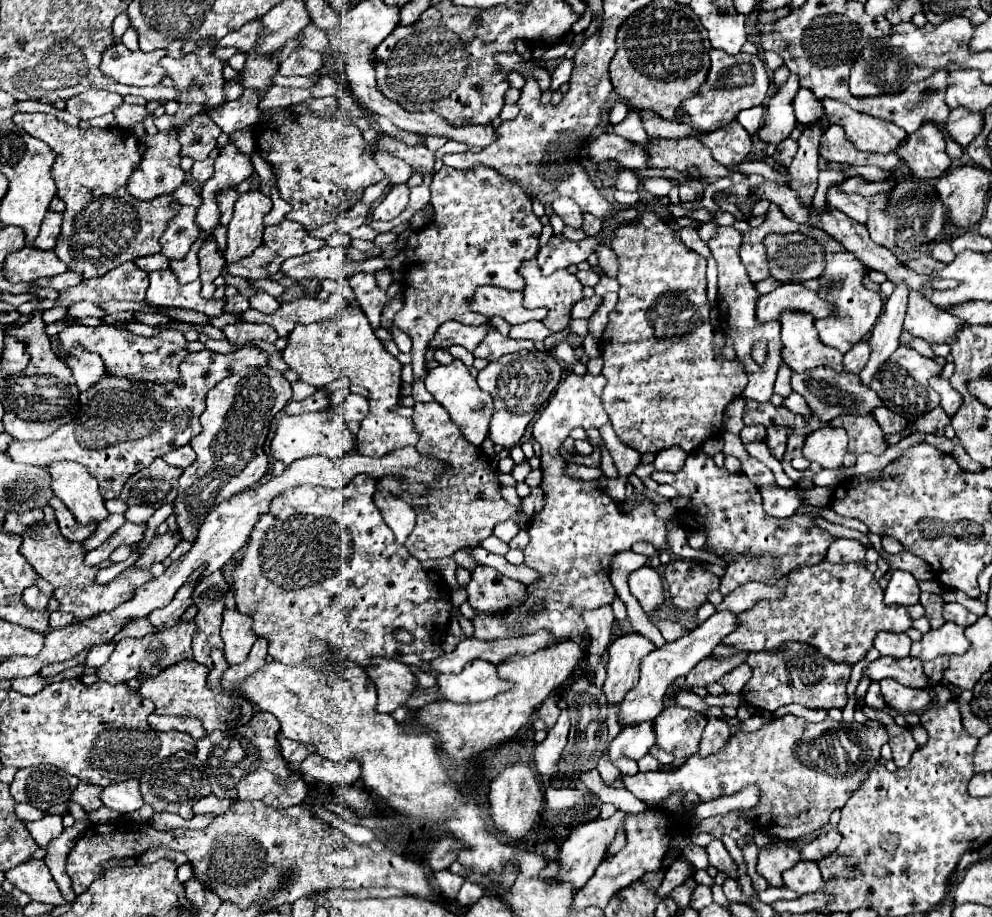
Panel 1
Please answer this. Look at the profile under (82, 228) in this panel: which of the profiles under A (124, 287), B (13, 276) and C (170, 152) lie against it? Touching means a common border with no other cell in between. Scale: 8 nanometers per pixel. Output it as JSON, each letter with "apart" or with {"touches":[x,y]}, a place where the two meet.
{"A":{"touches":[108,270]},"B":{"touches":[59,259]},"C":{"touches":[135,196]}}

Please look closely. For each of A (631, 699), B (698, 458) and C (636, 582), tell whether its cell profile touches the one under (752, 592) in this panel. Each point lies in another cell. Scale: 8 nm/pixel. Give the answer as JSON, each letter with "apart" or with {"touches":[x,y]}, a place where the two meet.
{"A":{"touches":[728,610]},"B":{"touches":[756,581]},"C":"apart"}

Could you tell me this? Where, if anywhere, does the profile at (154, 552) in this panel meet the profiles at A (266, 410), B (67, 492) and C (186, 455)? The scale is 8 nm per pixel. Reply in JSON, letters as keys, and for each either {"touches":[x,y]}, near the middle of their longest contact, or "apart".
{"A":{"touches":[181,531]},"B":"apart","C":"apart"}

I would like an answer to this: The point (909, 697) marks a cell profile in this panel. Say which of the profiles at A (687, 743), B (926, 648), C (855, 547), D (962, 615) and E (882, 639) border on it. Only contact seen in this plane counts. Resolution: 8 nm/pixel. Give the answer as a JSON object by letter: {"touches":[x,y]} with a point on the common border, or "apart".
{"A":"apart","B":"apart","C":"apart","D":"apart","E":"apart"}

